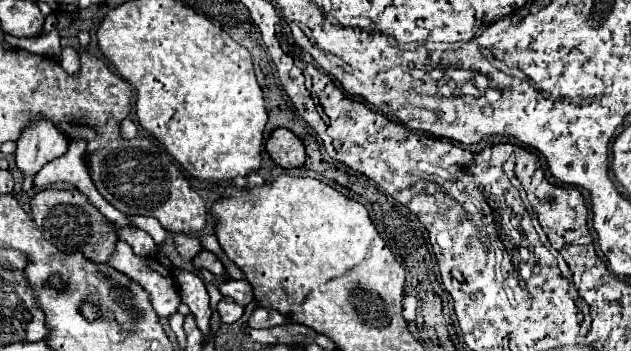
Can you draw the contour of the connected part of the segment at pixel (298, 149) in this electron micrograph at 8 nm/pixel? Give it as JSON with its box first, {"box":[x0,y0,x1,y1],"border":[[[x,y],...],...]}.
{"box":[265,128,305,168],"border":[[[275,128],[265,144],[265,150],[271,156],[271,160],[283,168],[303,166],[305,162],[303,142],[287,128]]]}

